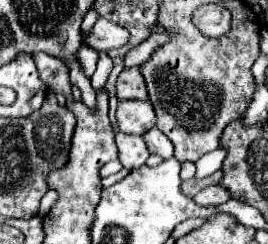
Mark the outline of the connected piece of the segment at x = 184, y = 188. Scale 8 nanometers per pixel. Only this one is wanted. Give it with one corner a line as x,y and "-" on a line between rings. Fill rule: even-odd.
221,170
219,172
215,172
213,176
209,176
209,178
205,178
205,180
197,180
197,178
191,178
191,180
185,180
183,184
181,184
181,192
185,194
185,196
189,196
189,198
193,198
199,190
203,190
203,188
207,188
207,186
211,186
211,184
217,184
217,180
221,178

